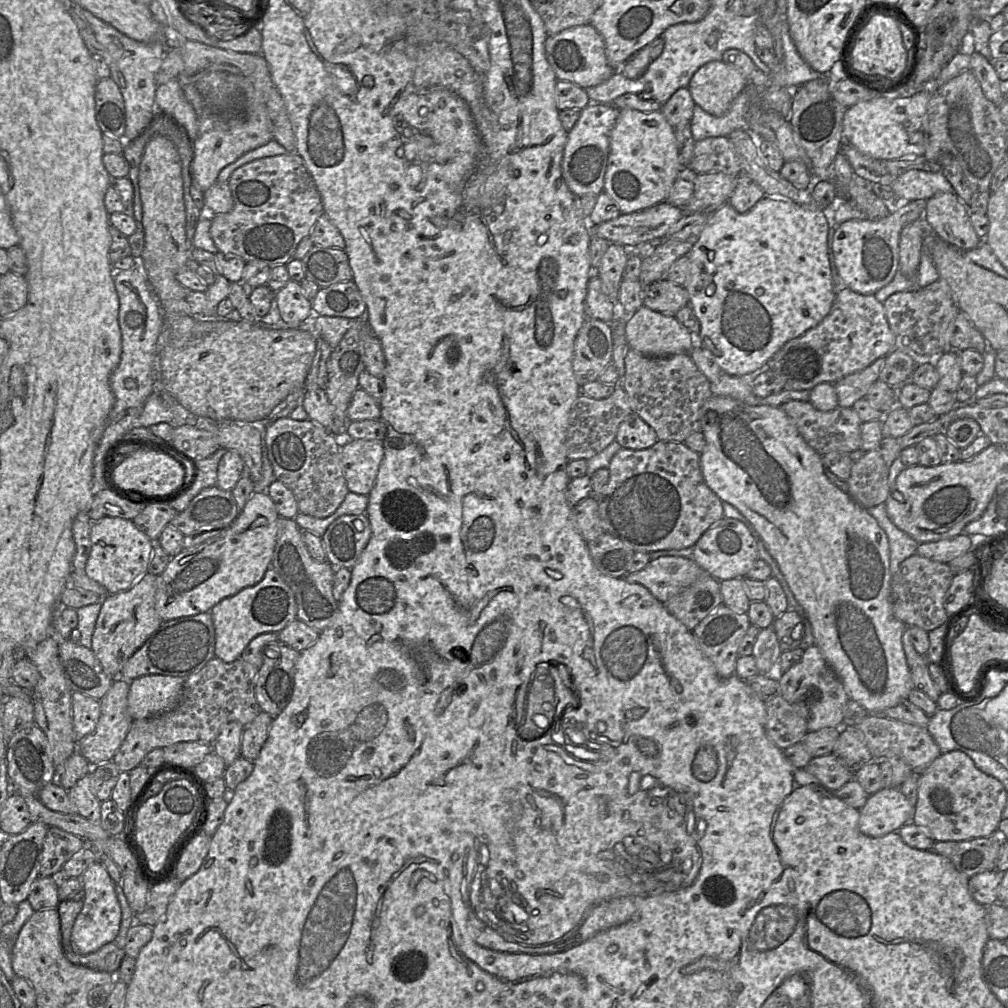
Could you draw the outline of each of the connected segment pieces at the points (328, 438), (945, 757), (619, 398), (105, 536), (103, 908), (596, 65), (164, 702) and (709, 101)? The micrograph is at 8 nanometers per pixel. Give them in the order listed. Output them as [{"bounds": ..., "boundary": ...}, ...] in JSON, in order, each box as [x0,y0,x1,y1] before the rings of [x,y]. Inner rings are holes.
[{"bounds":[264,417,349,518],"boundary":[[[284,417],[265,428],[264,444],[275,478],[293,492],[299,512],[325,518],[337,510],[349,492],[341,461],[342,440],[311,419]]]},{"bounds":[910,752,1007,841],"boundary":[[[964,752],[942,753],[919,776],[918,800],[910,822],[925,829],[934,841],[964,841],[998,832],[1007,791],[996,778],[980,771]]]},{"bounds":[566,385,632,461],"boundary":[[[615,385],[615,390],[609,397],[603,399],[594,399],[581,393],[573,404],[566,432],[568,461],[588,460],[604,450],[615,440],[619,425],[632,412],[626,391],[618,385]]]},{"bounds":[85,517,155,595],"boundary":[[[104,517],[92,522],[90,528],[91,550],[85,566],[86,575],[101,584],[109,595],[130,589],[148,573],[155,542],[140,531],[132,520]]]},{"bounds":[71,861,121,955],"boundary":[[[99,861],[84,871],[81,881],[84,901],[72,928],[71,945],[77,954],[88,955],[116,938],[121,923],[121,907],[116,895],[116,884]]]},{"bounds":[545,24,615,88],"boundary":[[[591,24],[570,27],[555,35],[548,35],[545,49],[557,78],[573,82],[582,88],[599,85],[615,73],[606,57],[604,38]]]},{"bounds":[128,674,186,720],"boundary":[[[150,674],[130,682],[128,711],[133,720],[160,715],[175,708],[186,678]]]},{"bounds":[687,60,748,117],"boundary":[[[720,60],[701,66],[687,88],[696,105],[712,116],[721,117],[748,83],[748,77],[738,67]]]}]

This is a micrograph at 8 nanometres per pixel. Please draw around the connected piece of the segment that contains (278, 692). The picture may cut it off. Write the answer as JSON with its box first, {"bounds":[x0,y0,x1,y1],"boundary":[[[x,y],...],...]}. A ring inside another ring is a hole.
{"bounds":[255,641,300,718],"boundary":[[[277,641],[277,661],[267,657],[263,652],[263,665],[259,668],[256,676],[255,695],[262,711],[272,718],[276,717],[289,703],[294,689],[294,668],[300,652],[287,644]]]}

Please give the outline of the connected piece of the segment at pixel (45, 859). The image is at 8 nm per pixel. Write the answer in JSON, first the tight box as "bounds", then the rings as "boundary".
{"bounds":[39,827,86,877],"boundary":[[[49,827],[43,841],[39,877],[52,876],[85,846],[86,842],[80,837],[58,827]]]}

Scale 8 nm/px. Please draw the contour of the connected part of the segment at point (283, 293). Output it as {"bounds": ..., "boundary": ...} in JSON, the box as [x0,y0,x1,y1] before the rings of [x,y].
{"bounds":[275,280,313,324],"boundary":[[[293,280],[275,293],[281,319],[286,323],[305,324],[313,317],[312,300],[309,300],[300,283]]]}

